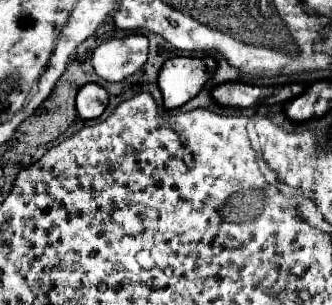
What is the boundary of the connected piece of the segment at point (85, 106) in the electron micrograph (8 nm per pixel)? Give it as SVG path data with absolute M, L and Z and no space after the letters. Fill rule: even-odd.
M85 84L77 92L77 112L83 120L99 118L107 106L107 92L99 84Z

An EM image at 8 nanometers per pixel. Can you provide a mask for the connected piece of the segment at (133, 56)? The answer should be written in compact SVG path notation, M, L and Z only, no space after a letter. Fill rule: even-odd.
M129 34L125 38L111 38L93 50L91 64L99 78L107 82L121 82L135 74L147 60L147 38L143 34Z

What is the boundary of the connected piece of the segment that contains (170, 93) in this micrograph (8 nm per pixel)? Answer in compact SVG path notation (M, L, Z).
M175 56L169 58L159 74L159 88L163 94L165 108L179 108L195 98L207 80L215 74L217 62L211 56Z

